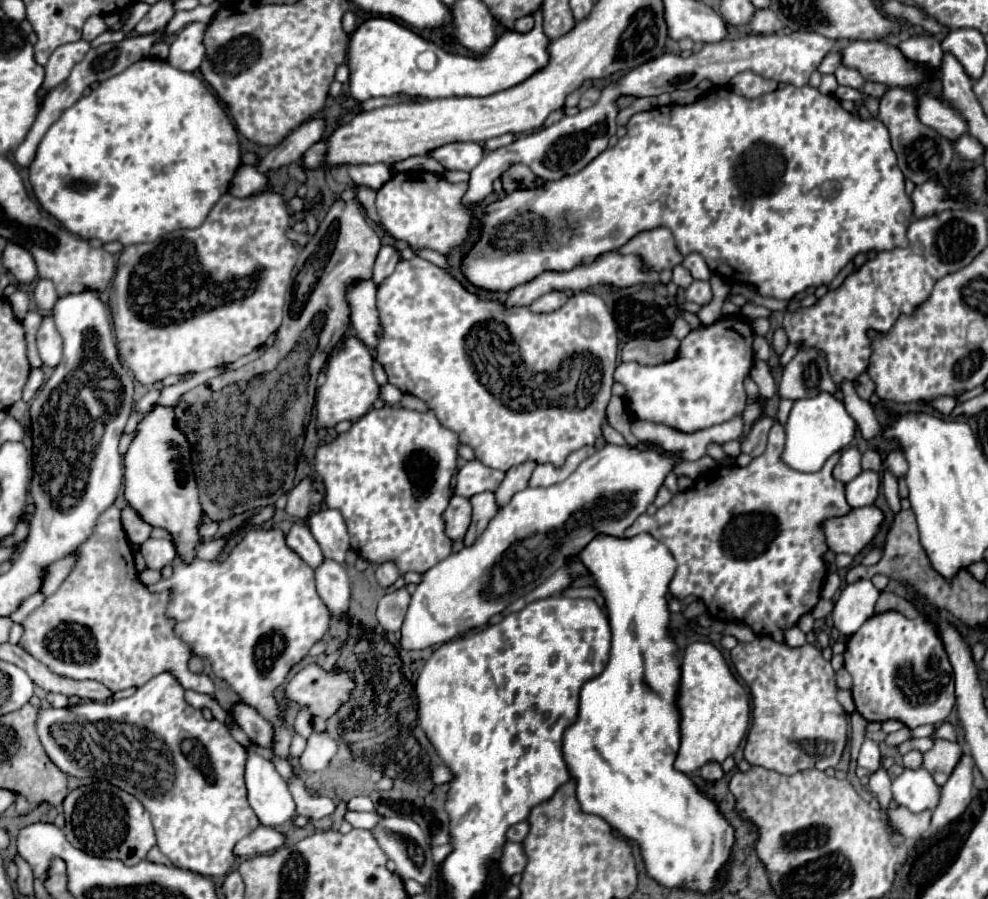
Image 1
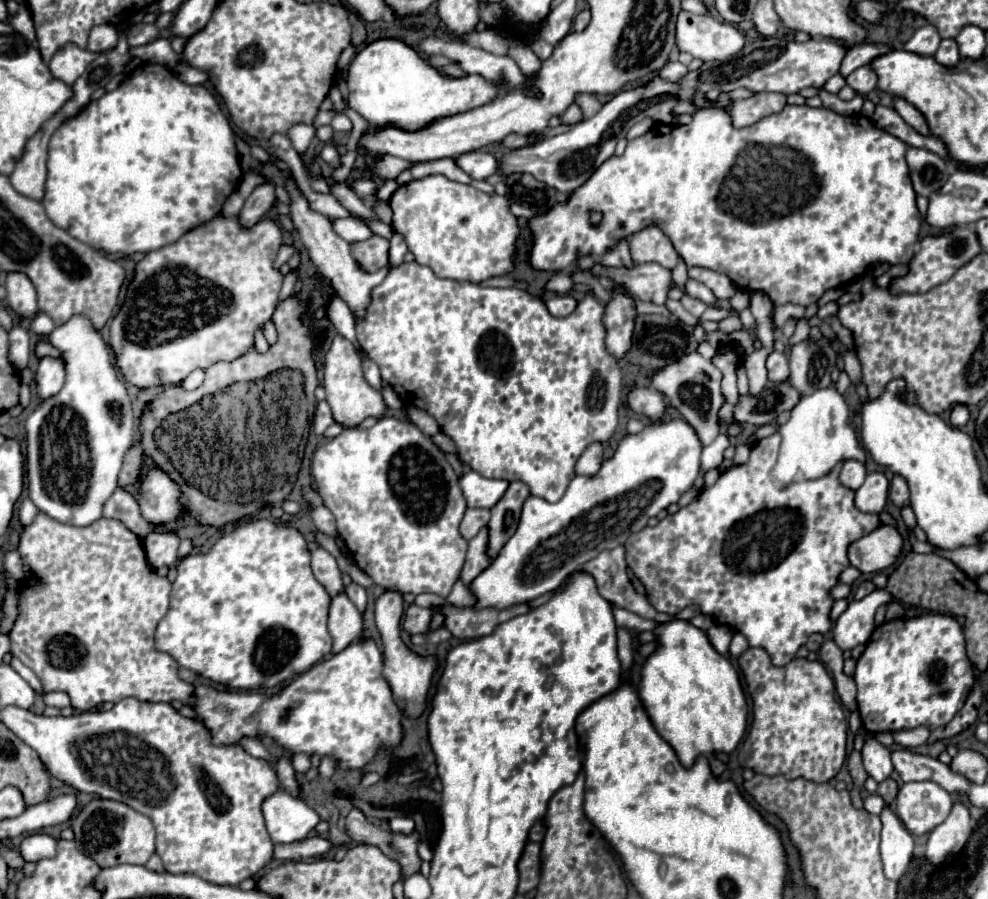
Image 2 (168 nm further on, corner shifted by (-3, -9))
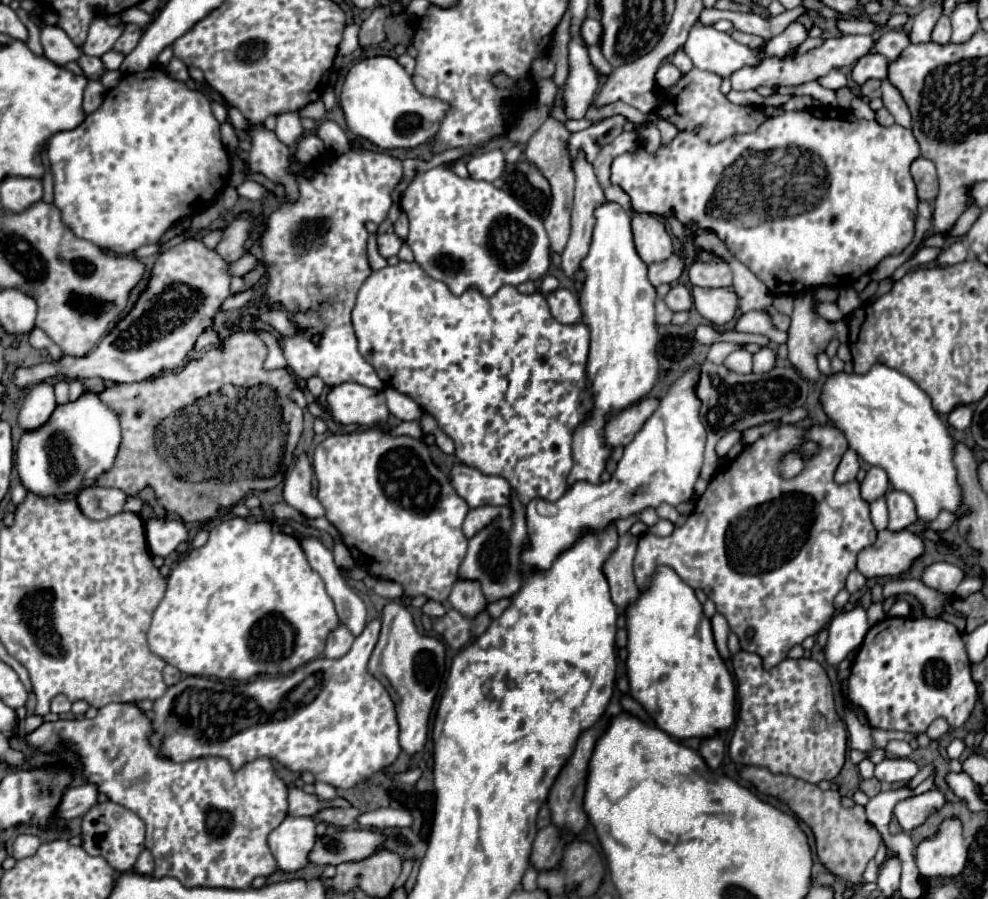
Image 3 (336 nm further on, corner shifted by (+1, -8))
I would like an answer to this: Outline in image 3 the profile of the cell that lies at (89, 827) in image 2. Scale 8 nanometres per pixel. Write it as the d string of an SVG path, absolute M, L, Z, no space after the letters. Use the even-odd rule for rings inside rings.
M104 801L92 807L88 815L84 815L82 821L82 847L88 855L100 855L104 857L116 871L128 871L134 867L138 855L144 849L144 821L132 813L130 809Z

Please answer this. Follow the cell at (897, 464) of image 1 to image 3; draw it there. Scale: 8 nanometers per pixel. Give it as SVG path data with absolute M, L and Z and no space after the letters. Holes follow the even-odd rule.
M888 491L886 495L886 503L888 503L888 529L890 531L902 531L906 527L910 527L912 523L916 523L918 515L914 509L914 501L910 495L906 495L904 491Z

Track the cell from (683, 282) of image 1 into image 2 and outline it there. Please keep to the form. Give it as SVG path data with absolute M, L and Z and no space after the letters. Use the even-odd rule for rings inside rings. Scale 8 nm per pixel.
M692 278L686 282L686 286L684 286L684 288L686 288L686 294L690 294L692 298L698 298L698 300L704 300L704 302L706 302L706 304L710 304L710 306L716 302L714 294L712 294L704 284L700 284L700 282L692 280Z

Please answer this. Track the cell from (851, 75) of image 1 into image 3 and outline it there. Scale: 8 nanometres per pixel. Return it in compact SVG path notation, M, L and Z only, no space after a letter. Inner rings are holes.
M870 53L858 59L852 71L852 79L862 85L868 79L884 79L888 75L890 61L882 53Z

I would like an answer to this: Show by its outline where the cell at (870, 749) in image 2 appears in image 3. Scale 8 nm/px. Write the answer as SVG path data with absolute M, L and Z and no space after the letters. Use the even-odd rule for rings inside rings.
M884 759L876 765L874 777L886 783L908 783L918 773L918 765L910 759Z

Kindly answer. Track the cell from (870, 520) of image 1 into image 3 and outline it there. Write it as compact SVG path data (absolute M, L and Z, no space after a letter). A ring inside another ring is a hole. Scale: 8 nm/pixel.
M884 529L878 533L876 543L858 555L858 571L868 579L900 577L918 557L922 557L922 553L924 539L920 535L908 529L900 533Z

